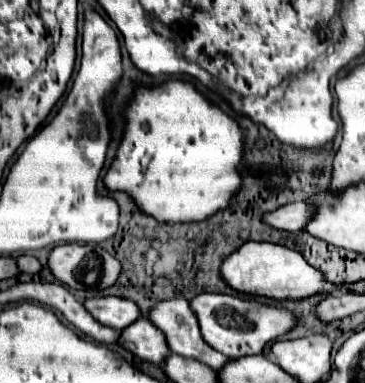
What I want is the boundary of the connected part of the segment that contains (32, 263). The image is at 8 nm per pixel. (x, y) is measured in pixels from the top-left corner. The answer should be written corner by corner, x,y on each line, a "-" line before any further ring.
21,255
21,257
17,257
17,263
19,263
19,269
23,273
29,273
29,275
35,275
35,273
39,273
43,269
35,255

